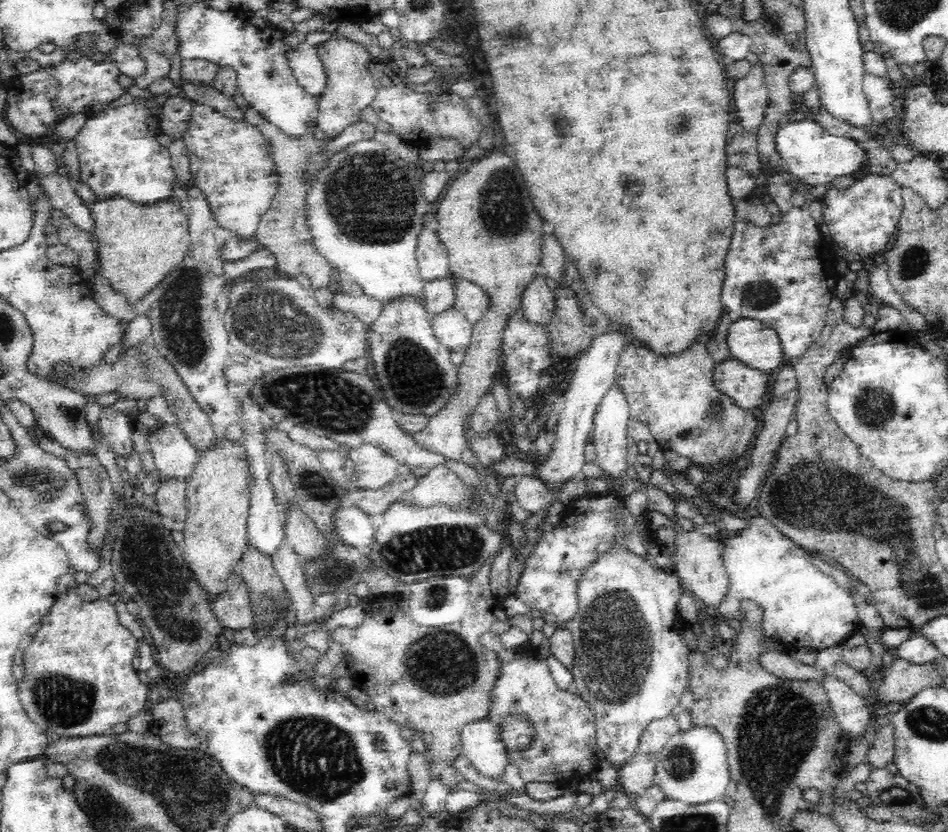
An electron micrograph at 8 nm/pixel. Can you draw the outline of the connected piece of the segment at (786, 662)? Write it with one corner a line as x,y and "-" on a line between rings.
766,651
759,659
764,669
783,679
802,683
816,682
822,686
826,680
827,670
822,670
820,666
802,664
798,658
792,658
790,654

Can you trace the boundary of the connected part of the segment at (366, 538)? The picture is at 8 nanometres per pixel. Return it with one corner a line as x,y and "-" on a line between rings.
348,506
336,510
336,531
342,539
361,551
367,552
376,542
378,518
372,518
368,513

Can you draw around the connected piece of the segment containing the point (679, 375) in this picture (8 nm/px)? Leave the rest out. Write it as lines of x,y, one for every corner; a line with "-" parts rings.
702,339
696,340
696,343
681,356
672,357
656,355
646,347
640,347
630,341
621,350
615,385
628,403
630,418
648,426
662,451
673,450
689,458
694,465
738,464
740,460
747,458
748,452
752,450
752,444
756,442
754,432
758,430
760,434
761,419
751,411
736,405
732,398
716,388
714,380
716,367

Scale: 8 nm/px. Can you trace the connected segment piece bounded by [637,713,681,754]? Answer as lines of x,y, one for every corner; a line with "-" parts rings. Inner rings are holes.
676,713
651,722
640,736
637,752
658,754
665,747
668,739
680,731

